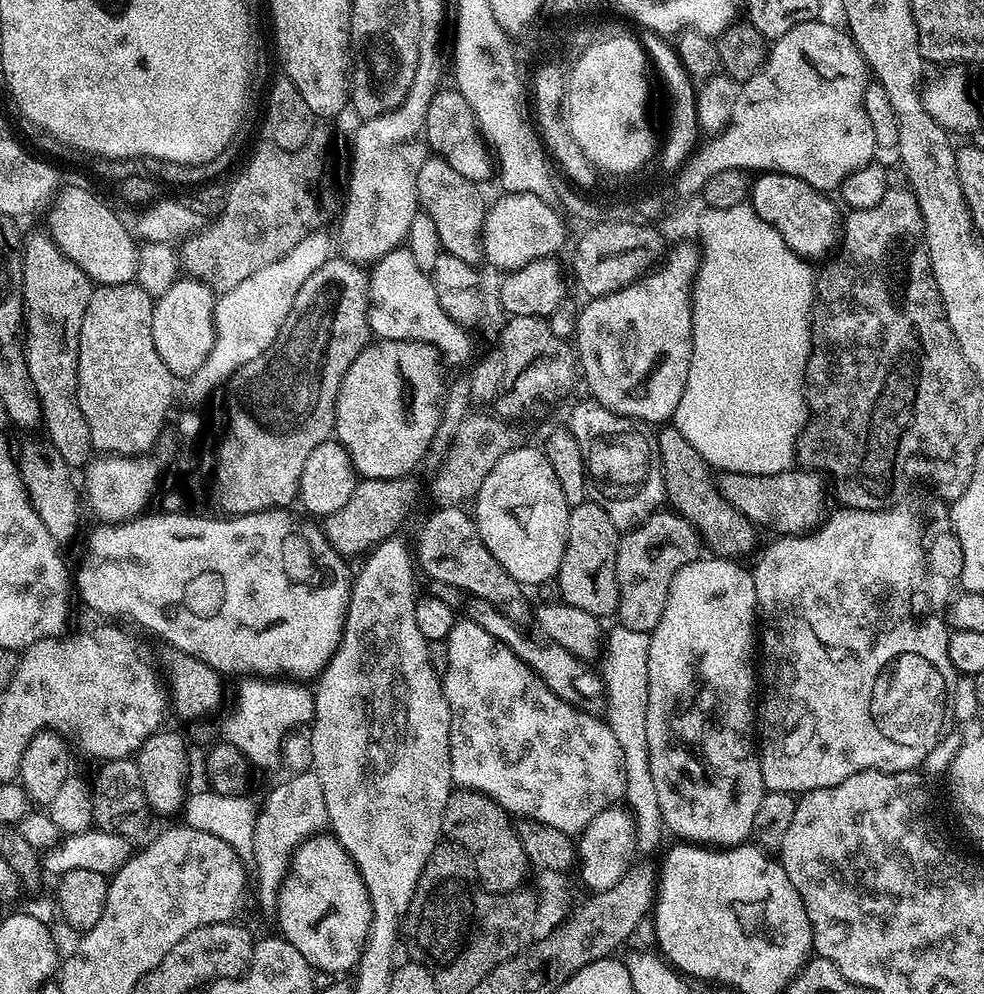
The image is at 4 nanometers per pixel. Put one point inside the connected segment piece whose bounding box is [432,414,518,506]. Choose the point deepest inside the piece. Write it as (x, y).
(481, 440)

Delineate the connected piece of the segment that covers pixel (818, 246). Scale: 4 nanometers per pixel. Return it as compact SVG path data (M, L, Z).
M761 172L750 184L750 203L758 218L773 224L787 244L805 258L827 257L837 247L842 216L841 213L836 213L832 199L831 195L802 182L802 178L781 172Z

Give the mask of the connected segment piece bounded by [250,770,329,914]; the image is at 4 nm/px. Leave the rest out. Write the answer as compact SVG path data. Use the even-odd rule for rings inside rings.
M305 770L269 790L256 814L254 850L250 861L251 867L256 867L254 884L257 884L256 896L260 899L262 911L274 914L278 910L278 894L292 867L293 857L312 836L321 835L328 827L326 794L322 794L322 782L318 782L315 772Z

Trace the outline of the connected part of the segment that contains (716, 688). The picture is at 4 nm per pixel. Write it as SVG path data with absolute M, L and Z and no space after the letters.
M701 558L684 564L678 574L674 574L674 582L670 582L670 594L666 598L666 610L662 610L662 618L658 626L650 633L649 658L649 705L646 711L646 742L649 744L650 771L654 778L655 793L664 819L665 829L684 842L701 846L731 846L743 844L754 832L754 815L766 791L761 774L759 755L756 753L756 697L754 688L758 686L757 669L754 670L752 654L754 652L754 622L758 620L756 606L757 592L751 571L736 564L732 558Z

